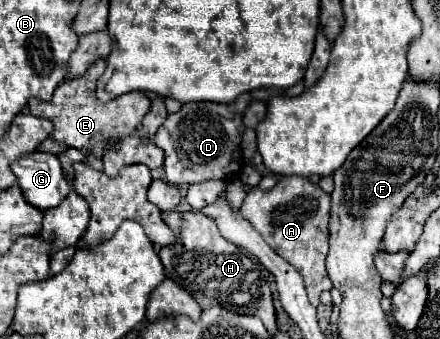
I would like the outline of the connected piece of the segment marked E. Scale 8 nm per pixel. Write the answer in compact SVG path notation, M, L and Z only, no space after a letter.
M98 60L96 64L90 66L90 70L76 80L62 82L54 98L50 102L42 102L38 98L30 98L28 102L28 112L34 114L36 118L48 118L54 124L52 138L58 142L64 142L70 148L78 148L84 154L92 154L96 158L102 158L104 152L108 150L108 144L114 138L124 138L132 136L136 132L136 126L142 122L144 114L150 110L150 100L142 92L128 92L118 96L116 100L102 102L96 98L96 80L104 74L106 62Z

